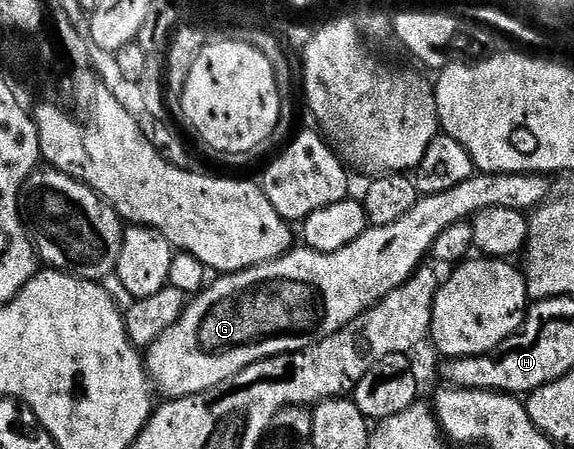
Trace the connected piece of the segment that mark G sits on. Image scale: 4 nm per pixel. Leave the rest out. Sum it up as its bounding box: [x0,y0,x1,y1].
[146,172,552,399]

